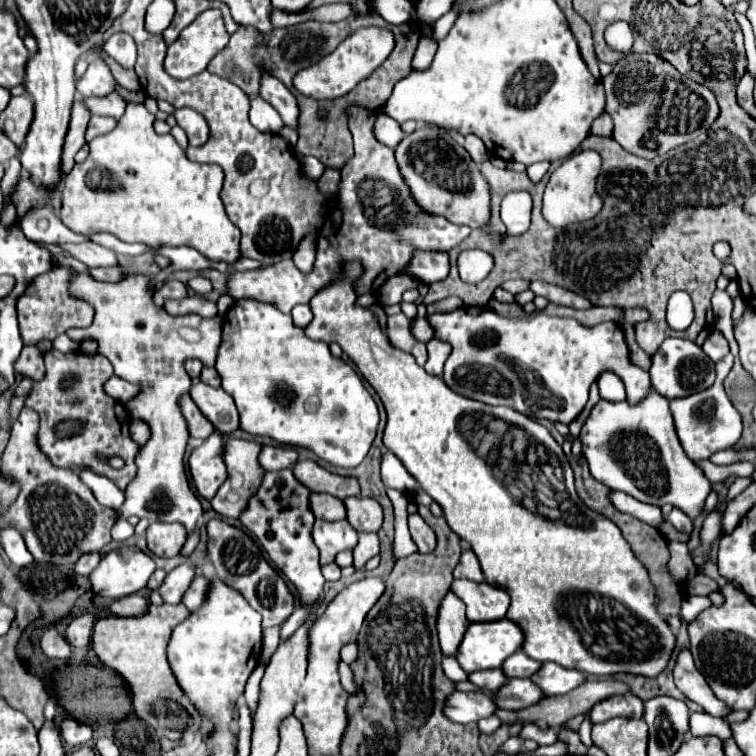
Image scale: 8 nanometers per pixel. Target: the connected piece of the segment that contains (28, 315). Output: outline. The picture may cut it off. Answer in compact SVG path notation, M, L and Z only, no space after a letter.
M55 266L49 272L41 274L37 280L33 280L33 284L29 284L25 294L19 298L19 326L23 324L21 336L25 344L39 344L41 340L49 340L49 333L59 336L69 328L85 328L91 324L93 308L91 304L85 304L83 300L69 296L69 276L71 272L67 268Z

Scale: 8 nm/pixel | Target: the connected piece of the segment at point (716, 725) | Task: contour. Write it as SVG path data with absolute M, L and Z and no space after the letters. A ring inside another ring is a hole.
M693 712L691 714L691 734L693 736L717 736L721 740L731 738L729 722L715 718L707 712Z

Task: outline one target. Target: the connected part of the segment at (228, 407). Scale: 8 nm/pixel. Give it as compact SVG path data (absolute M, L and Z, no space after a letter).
M203 382L193 384L191 396L207 420L221 432L231 434L239 428L239 414L233 398L223 388L213 388Z

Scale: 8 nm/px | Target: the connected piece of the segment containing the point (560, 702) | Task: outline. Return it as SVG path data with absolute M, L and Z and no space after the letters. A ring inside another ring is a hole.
M585 682L581 688L575 688L565 696L545 696L539 704L519 712L497 710L497 716L503 722L513 722L517 718L523 718L527 722L539 722L543 726L559 728L577 714L589 714L589 710L597 702L625 692L629 692L629 688L621 682Z

